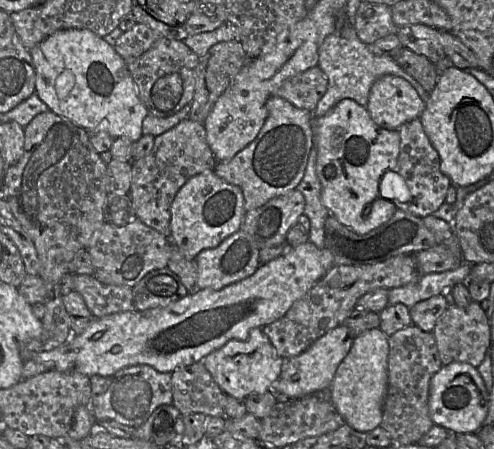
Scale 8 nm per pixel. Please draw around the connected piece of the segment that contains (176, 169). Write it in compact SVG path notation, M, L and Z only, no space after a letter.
M189 118L155 136L151 151L131 163L129 195L135 216L146 226L170 239L170 208L177 192L191 177L205 171L213 171L216 162L207 143L204 125Z

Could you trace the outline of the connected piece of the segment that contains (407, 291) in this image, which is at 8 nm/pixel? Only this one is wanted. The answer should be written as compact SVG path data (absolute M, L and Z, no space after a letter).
M464 262L456 269L423 275L416 282L389 289L388 305L402 303L409 309L416 303L427 300L443 292L445 287L464 283L468 287L467 277L472 264Z

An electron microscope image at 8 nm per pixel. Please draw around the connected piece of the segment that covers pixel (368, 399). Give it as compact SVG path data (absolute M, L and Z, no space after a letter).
M374 328L356 336L347 356L337 367L329 387L329 400L343 421L368 433L380 426L388 391L388 336Z

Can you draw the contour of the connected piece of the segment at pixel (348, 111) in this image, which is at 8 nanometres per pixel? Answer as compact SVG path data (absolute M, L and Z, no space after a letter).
M345 98L322 117L313 118L312 112L312 135L320 199L329 215L360 235L391 219L398 208L380 195L379 185L383 175L396 165L399 132L379 127L364 106Z

